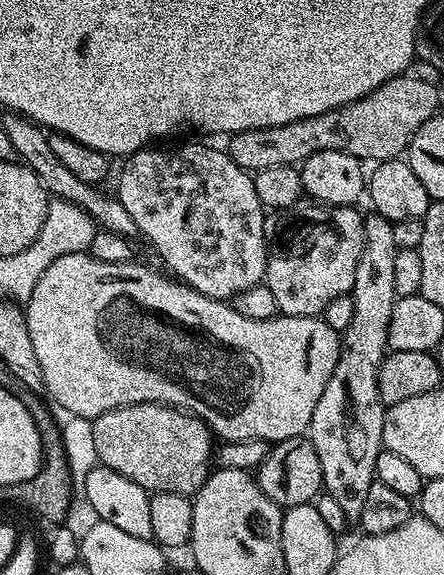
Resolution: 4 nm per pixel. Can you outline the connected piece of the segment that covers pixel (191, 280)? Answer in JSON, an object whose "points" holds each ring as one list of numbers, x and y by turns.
{"points":[[177,145,174,149,157,148,161,147,146,147,140,149,138,153,128,154,124,158,123,164,125,166,122,167,121,174,117,177,115,196,119,203,123,203,127,215,131,215,131,219,135,219,135,227,138,234,142,238,145,236,153,244,154,251,165,260,166,267,164,266,164,268,176,280,189,285,195,291,218,299,232,299,237,294,247,291,255,285,262,284,265,280,265,255,267,252,265,243,267,210,265,206,259,203,259,195,255,195,255,183,253,182,250,170,239,167,239,163,232,161,224,148,212,149,209,145]]}

